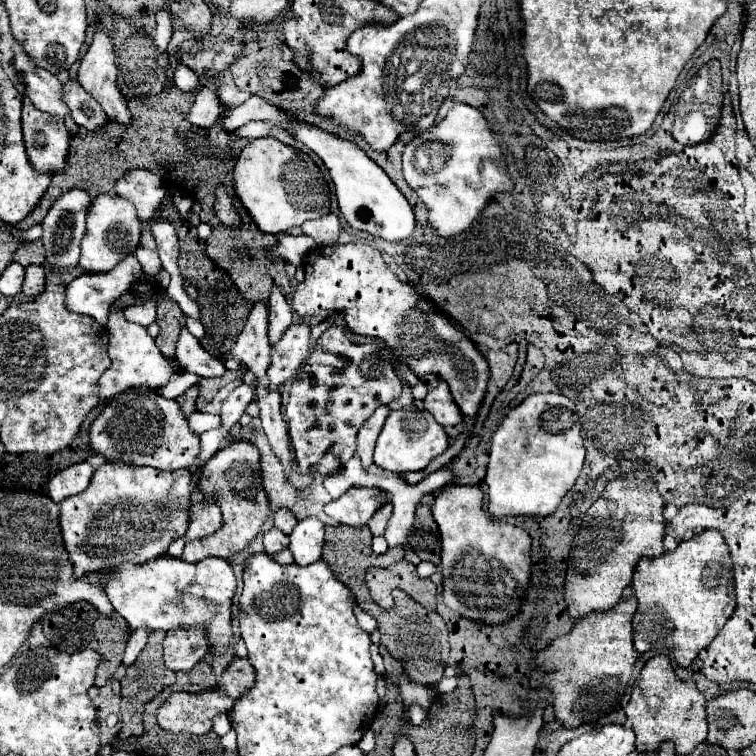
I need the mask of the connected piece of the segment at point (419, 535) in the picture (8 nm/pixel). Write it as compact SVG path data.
M426 494L420 500L420 504L416 508L414 530L408 536L408 544L422 560L428 560L428 562L438 566L440 564L440 552L442 552L442 540L440 540L438 524L430 512L432 502L434 502L432 494Z

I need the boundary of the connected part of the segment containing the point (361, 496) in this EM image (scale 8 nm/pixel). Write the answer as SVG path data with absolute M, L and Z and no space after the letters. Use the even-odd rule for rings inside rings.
M352 486L340 498L326 504L326 514L340 524L366 526L368 520L386 504L386 492L382 488L356 488Z

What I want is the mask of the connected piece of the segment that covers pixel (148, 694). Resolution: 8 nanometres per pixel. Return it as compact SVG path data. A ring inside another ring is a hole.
M164 632L150 634L148 644L140 652L140 656L134 660L134 664L128 666L126 676L120 680L120 684L122 684L122 730L120 730L120 738L140 736L144 732L142 730L144 704L148 700L152 700L154 696L158 696L168 684L176 682L174 672L164 666L164 658L162 658L162 640L164 640L164 636L166 636Z

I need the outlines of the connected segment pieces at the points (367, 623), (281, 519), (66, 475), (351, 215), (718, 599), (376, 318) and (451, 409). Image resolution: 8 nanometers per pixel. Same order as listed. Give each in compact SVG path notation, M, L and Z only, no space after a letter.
M352 596L352 600L354 600L354 612L356 612L356 618L358 618L358 624L370 634L378 624L376 624L376 620L370 616L370 614L366 614L358 604L356 604L356 598Z
M280 508L280 510L276 510L276 514L274 514L274 524L276 524L276 528L280 528L284 534L290 534L292 532L292 528L296 526L296 518L294 518L294 514L288 510L288 508Z
M78 462L78 464L72 464L72 466L60 470L48 484L48 496L56 504L60 504L64 498L80 494L82 490L88 488L92 472L94 472L94 468L88 462Z
M310 124L300 126L300 128L290 128L290 134L294 134L308 148L312 148L326 164L332 176L332 182L336 186L340 212L352 228L370 232L388 242L402 242L414 234L416 216L414 216L410 202L398 190L398 186L388 178L388 174L374 160L370 160L354 142L344 140L336 134L330 134Z
M706 530L700 536L684 540L674 552L662 554L660 558L644 558L638 562L632 578L634 596L638 600L638 610L632 620L634 628L634 648L644 654L650 650L670 650L678 666L688 668L702 648L706 648L716 634L722 630L726 620L736 608L734 598L734 578L732 578L732 560L728 546L720 532Z
M360 242L320 246L304 260L304 274L304 280L292 296L294 312L300 318L314 316L320 310L332 310L344 316L350 332L378 338L386 342L386 346L396 346L400 318L404 318L408 306L416 306L416 290L388 268L376 248Z
M438 380L438 384L426 394L424 398L424 408L434 414L436 422L442 426L456 426L464 420L462 410L454 402L450 388L444 380Z

